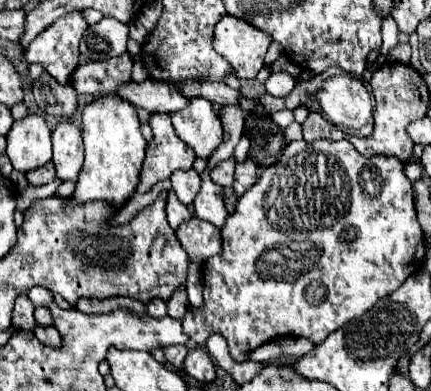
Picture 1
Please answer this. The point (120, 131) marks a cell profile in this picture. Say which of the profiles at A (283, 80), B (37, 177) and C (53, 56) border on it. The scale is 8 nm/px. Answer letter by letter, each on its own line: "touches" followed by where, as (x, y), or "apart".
A: apart
B: apart
C: apart

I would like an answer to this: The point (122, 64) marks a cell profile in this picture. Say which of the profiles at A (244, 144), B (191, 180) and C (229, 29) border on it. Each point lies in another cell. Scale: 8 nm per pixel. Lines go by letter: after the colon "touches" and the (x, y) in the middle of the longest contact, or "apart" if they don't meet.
A: apart
B: apart
C: apart

